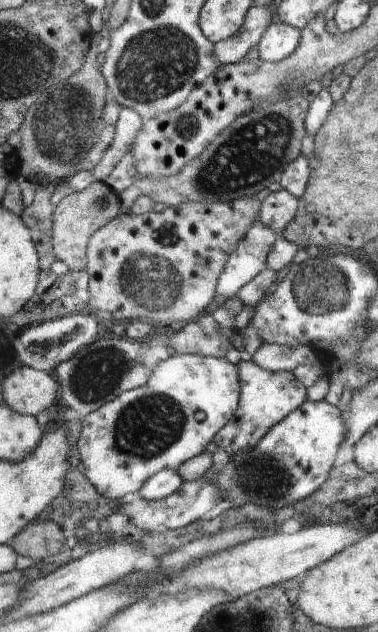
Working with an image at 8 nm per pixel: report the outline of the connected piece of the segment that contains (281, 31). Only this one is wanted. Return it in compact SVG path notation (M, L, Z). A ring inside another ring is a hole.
M275 18L260 38L259 58L266 62L281 62L292 55L301 43L302 32Z

